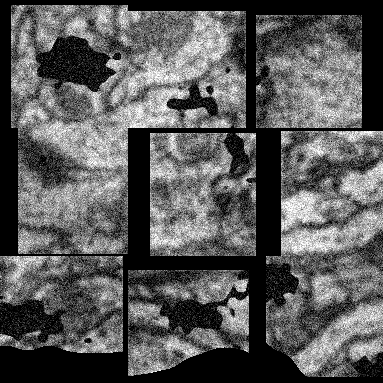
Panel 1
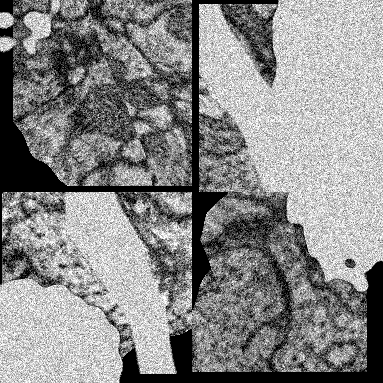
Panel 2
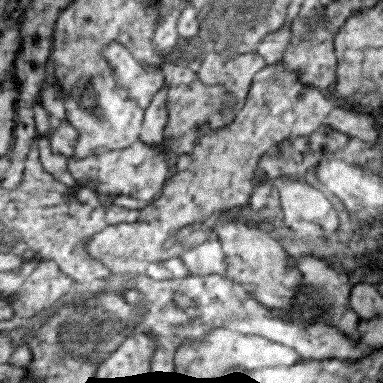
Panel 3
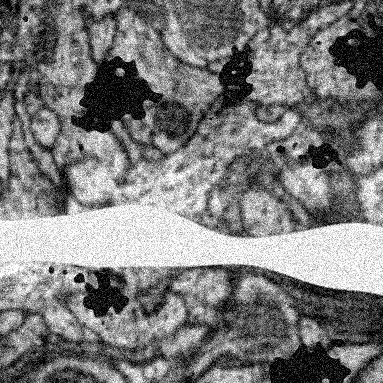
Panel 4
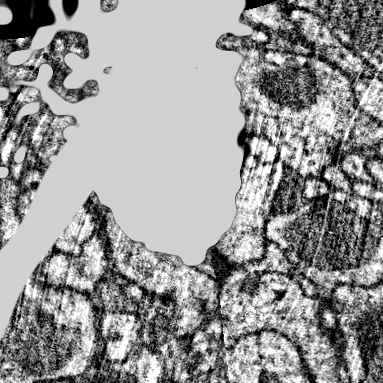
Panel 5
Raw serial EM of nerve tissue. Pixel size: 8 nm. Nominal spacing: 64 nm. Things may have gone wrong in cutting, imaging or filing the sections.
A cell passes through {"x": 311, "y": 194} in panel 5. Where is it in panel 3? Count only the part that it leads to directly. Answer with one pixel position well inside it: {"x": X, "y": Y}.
{"x": 188, "y": 22}

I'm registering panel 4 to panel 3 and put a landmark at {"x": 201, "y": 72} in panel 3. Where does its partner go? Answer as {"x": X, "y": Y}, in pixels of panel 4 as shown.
{"x": 160, "y": 33}

